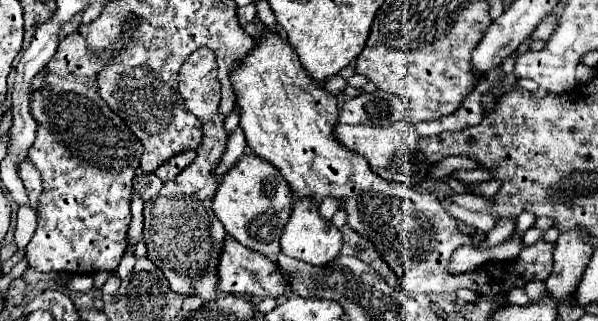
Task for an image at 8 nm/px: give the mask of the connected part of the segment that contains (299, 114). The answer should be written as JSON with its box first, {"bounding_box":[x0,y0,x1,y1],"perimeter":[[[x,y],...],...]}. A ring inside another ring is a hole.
{"bounding_box":[229,28,555,296],"perimeter":[[[265,28],[261,36],[255,40],[255,46],[247,56],[239,60],[239,64],[229,74],[229,80],[233,84],[235,96],[237,96],[237,110],[239,110],[239,126],[245,132],[245,140],[249,148],[279,168],[283,178],[289,182],[291,190],[297,198],[305,196],[317,196],[315,200],[321,202],[325,196],[341,196],[345,200],[343,210],[349,214],[347,224],[355,228],[359,234],[373,240],[377,250],[383,254],[383,260],[389,262],[393,272],[399,278],[399,284],[405,292],[427,292],[427,290],[439,290],[439,292],[451,292],[457,288],[471,288],[481,296],[492,294],[506,294],[513,287],[524,288],[527,281],[545,280],[551,274],[553,268],[553,248],[555,244],[547,244],[543,240],[535,242],[533,246],[523,248],[517,260],[511,262],[488,261],[477,266],[475,270],[451,276],[445,272],[445,266],[457,246],[469,244],[477,246],[479,238],[461,234],[455,228],[453,218],[445,212],[445,208],[439,204],[439,200],[433,194],[421,194],[411,190],[403,184],[389,184],[387,180],[381,180],[369,172],[369,164],[363,156],[357,156],[355,152],[349,152],[347,148],[341,148],[333,136],[333,128],[337,124],[339,108],[335,96],[327,94],[323,88],[319,88],[303,70],[303,66],[297,60],[295,50],[291,48],[289,40],[279,34],[277,30]]]}

